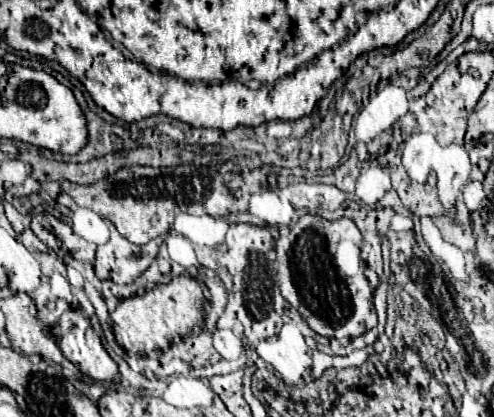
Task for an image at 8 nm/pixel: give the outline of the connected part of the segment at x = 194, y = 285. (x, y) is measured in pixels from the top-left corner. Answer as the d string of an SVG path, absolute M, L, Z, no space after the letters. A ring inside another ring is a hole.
M176 276L168 284L158 284L142 296L120 300L112 312L112 328L116 342L134 354L146 354L150 350L162 350L172 344L176 336L186 336L204 320L204 292L192 276Z

